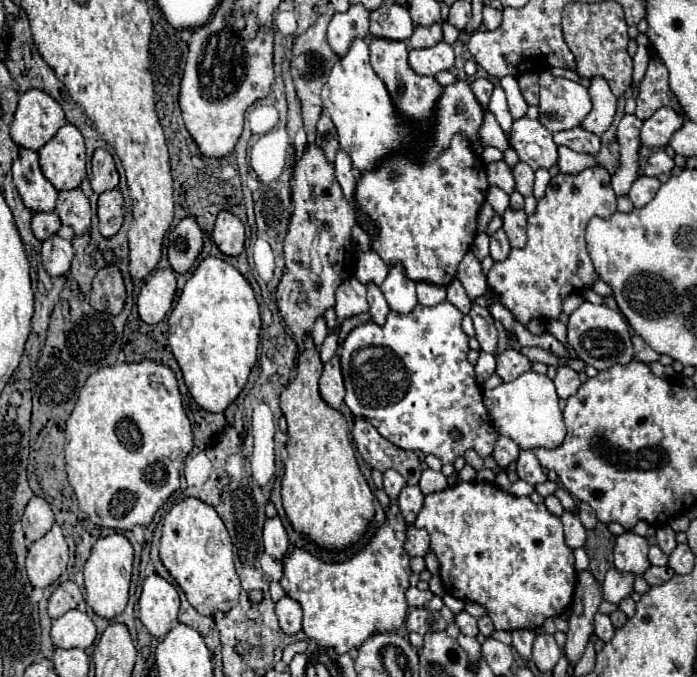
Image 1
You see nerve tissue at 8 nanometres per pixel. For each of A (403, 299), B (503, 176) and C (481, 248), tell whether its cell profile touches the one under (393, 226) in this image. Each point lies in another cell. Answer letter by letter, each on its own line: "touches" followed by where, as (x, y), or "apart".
A: touches (404, 271)
B: touches (486, 175)
C: touches (473, 241)

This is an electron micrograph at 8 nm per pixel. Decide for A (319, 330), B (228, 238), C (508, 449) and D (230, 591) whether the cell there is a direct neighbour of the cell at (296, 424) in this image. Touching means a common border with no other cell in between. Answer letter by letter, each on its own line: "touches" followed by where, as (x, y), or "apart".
A: touches (313, 342)
B: apart
C: apart
D: apart

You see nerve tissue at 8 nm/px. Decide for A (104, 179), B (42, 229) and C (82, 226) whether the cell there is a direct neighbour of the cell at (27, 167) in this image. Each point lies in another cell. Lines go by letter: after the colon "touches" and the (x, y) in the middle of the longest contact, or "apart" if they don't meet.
A: apart
B: touches (43, 211)
C: touches (56, 201)

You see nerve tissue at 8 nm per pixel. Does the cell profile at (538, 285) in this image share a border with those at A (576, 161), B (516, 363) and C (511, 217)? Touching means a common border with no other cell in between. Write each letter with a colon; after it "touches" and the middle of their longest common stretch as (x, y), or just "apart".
A: touches (577, 172)
B: apart
C: touches (526, 236)

